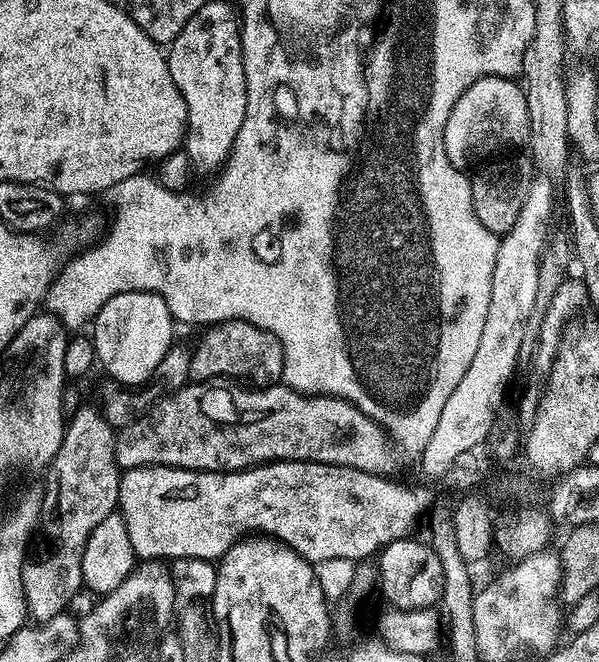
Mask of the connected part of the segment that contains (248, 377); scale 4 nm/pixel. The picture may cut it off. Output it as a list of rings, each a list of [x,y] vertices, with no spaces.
[[[223,320],[220,324],[211,325],[205,332],[208,333],[197,342],[196,348],[191,349],[189,381],[216,382],[227,378],[232,382],[247,382],[252,386],[281,383],[284,375],[284,347],[278,338],[274,338],[274,334],[245,320]]]

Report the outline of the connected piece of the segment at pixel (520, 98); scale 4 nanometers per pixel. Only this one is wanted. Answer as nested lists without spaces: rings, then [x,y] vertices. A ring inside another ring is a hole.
[[[483,76],[464,91],[458,102],[454,102],[450,118],[446,118],[444,145],[453,166],[468,170],[468,167],[471,169],[477,163],[475,160],[483,152],[504,154],[507,148],[523,149],[520,147],[529,143],[531,134],[530,114],[526,110],[523,87],[507,76]]]

